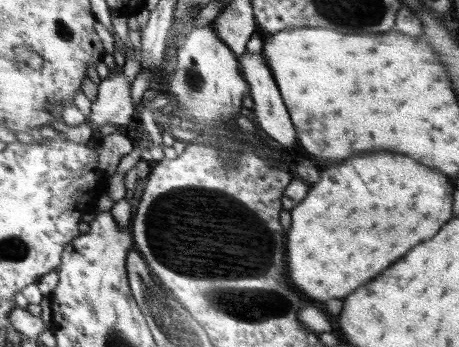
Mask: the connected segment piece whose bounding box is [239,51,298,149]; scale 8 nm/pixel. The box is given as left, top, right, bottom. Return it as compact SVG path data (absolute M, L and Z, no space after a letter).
M245 53L239 58L239 66L242 72L242 76L249 84L249 92L253 98L254 106L252 113L256 122L258 122L258 128L268 136L272 138L274 142L278 142L285 149L294 147L297 142L296 127L290 118L290 113L286 110L286 105L282 102L283 98L276 81L274 80L272 71L265 61L265 56L260 53Z

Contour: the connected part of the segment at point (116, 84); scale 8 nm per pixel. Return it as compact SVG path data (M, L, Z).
M123 73L114 77L106 77L97 85L97 97L91 104L88 124L99 129L104 124L115 127L126 126L135 120L135 105L130 98L132 83L126 81Z

